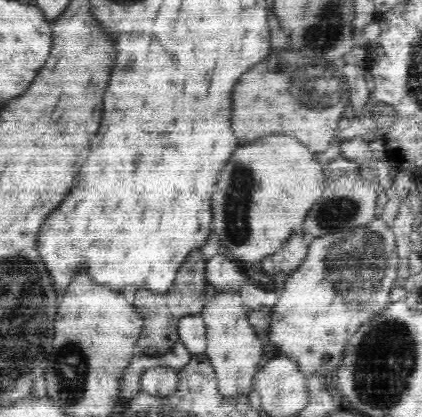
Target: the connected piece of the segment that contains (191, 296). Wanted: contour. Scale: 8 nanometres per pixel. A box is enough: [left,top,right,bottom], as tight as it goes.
[132,249,207,357]

